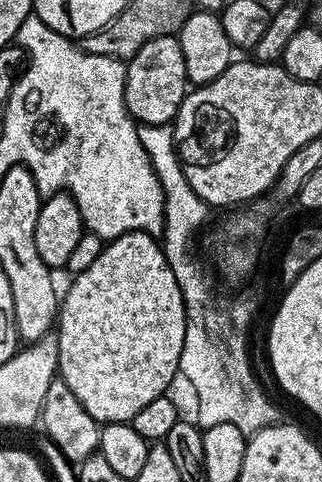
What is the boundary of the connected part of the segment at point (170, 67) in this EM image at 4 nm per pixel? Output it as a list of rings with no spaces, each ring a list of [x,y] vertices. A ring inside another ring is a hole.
[[[167,34],[142,44],[136,55],[127,59],[126,65],[128,71],[124,99],[128,113],[137,123],[146,126],[169,125],[179,112],[184,98],[190,93],[186,60],[182,57],[179,37]]]

